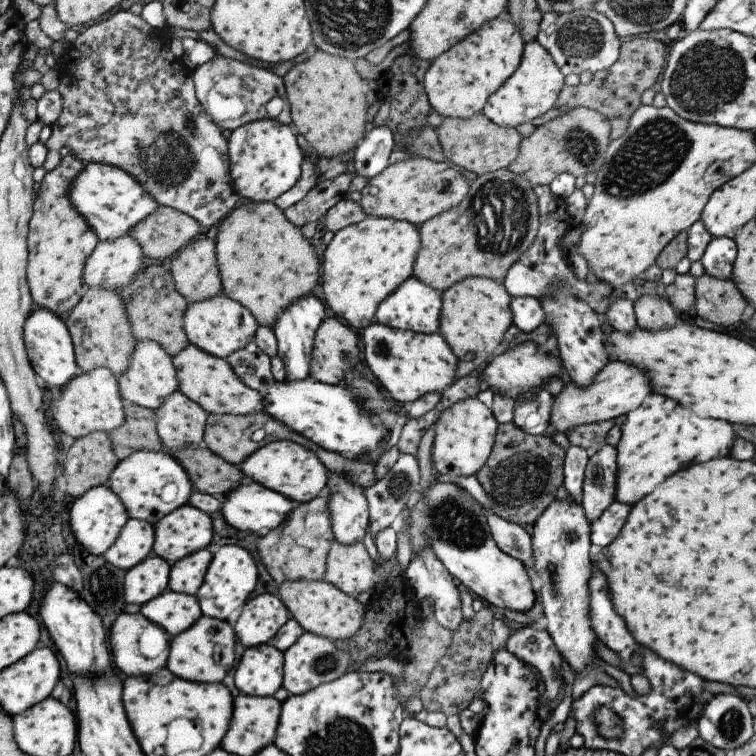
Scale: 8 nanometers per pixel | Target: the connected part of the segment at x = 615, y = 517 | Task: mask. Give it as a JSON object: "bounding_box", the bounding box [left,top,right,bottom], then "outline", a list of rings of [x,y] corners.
{"bounding_box":[589,500,629,548],"outline":[[[614,500],[596,519],[589,522],[591,546],[603,548],[611,544],[619,534],[629,509],[629,505],[624,505]]]}

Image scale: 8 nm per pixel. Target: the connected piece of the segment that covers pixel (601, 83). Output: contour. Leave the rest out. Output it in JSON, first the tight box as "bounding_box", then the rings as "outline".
{"bounding_box":[530,38,665,140],"outline":[[[633,38],[628,42],[620,43],[619,56],[617,60],[605,70],[593,73],[587,84],[579,83],[574,87],[563,85],[559,91],[554,105],[541,116],[530,120],[536,127],[542,125],[552,118],[565,114],[567,111],[577,107],[593,109],[609,121],[609,140],[619,138],[628,127],[628,120],[631,113],[640,105],[641,92],[653,87],[657,76],[661,74],[665,62],[665,46],[661,41],[651,38]]]}

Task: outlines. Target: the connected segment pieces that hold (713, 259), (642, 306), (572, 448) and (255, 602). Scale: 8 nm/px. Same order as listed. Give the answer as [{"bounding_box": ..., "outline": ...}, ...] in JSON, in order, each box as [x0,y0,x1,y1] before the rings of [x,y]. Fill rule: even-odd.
[{"bounding_box":[699,237,736,279],"outline":[[[727,237],[712,238],[704,248],[699,262],[704,274],[718,279],[729,279],[736,255],[736,244]]]},{"bounding_box":[632,295,680,331],"outline":[[[641,295],[632,303],[636,326],[656,331],[669,328],[680,321],[665,297]]]},{"bounding_box":[562,445,590,502],"outline":[[[570,445],[564,452],[562,462],[562,485],[567,490],[569,499],[580,502],[582,494],[582,482],[585,476],[585,467],[590,451],[586,451],[577,445]]]},{"bounding_box":[233,593,288,649],"outline":[[[263,593],[249,597],[233,626],[240,649],[265,644],[283,626],[288,610],[279,597]]]}]

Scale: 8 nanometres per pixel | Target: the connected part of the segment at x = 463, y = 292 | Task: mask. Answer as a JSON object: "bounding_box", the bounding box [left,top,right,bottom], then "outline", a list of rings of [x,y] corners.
{"bounding_box":[438,277,512,378],"outline":[[[467,277],[454,282],[440,293],[438,333],[458,358],[456,378],[484,367],[502,346],[504,332],[512,324],[511,297],[502,284],[485,277]]]}

